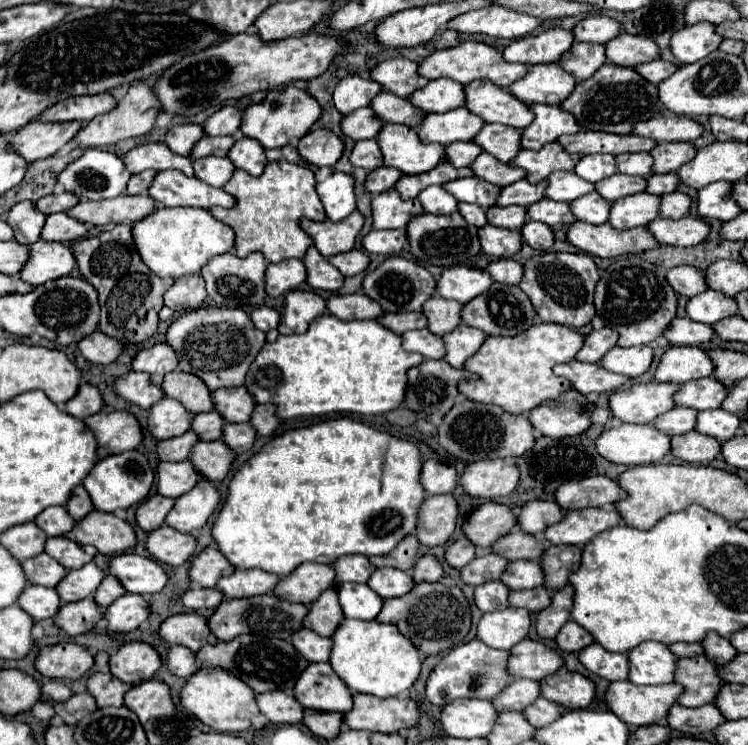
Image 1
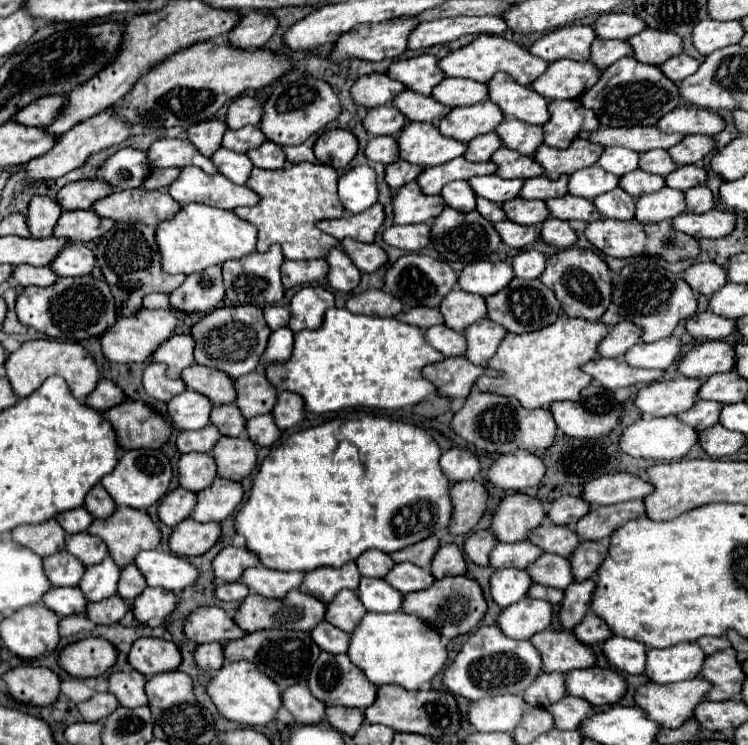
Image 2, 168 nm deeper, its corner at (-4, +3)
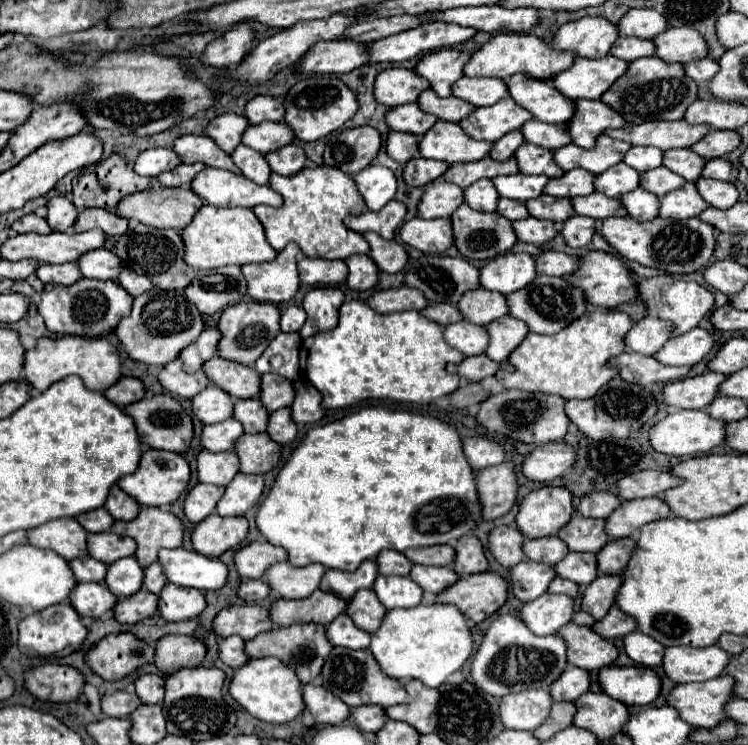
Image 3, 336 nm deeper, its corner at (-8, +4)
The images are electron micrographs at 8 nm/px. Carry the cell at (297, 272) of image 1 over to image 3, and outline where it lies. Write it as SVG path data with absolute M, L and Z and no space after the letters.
M301 257L297 269L299 269L299 279L305 285L335 285L343 283L347 277L347 265L343 261Z

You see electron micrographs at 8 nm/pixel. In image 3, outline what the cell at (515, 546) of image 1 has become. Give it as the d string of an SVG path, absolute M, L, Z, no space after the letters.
M573 515L557 537L569 547L569 551L579 553L597 553L609 541L603 519L585 519L581 515Z

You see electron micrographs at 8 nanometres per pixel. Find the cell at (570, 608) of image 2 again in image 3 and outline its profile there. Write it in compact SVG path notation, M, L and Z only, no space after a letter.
M597 575L597 579L583 589L581 609L593 615L597 621L603 619L609 607L613 605L619 585L621 585L621 575Z

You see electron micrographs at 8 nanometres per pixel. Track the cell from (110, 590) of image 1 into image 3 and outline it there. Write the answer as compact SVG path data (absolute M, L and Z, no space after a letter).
M151 563L151 565L143 571L143 589L151 591L151 593L159 593L165 583L167 583L167 581L165 581L165 577L163 577L163 569L159 569L159 563Z

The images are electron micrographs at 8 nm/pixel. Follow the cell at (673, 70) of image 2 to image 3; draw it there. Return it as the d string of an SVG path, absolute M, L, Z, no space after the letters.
M705 57L705 59L697 59L697 61L691 61L691 63L685 63L683 69L685 69L685 75L691 77L693 81L705 83L719 71L719 65L717 65L717 61Z

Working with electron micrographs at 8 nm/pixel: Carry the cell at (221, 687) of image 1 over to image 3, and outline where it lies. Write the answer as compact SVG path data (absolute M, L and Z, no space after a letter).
M275 657L251 659L243 667L235 669L235 675L229 683L229 695L247 713L265 723L289 723L305 709L301 699L301 683L295 677L295 671L291 671L291 667L283 665Z

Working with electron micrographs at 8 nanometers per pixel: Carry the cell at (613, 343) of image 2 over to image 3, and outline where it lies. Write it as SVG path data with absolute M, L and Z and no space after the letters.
M643 317L635 321L631 331L625 335L625 349L641 355L653 355L671 337L671 323L657 317Z

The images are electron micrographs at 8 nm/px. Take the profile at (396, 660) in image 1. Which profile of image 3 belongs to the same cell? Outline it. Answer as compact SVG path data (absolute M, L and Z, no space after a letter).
M417 605L411 609L391 609L385 613L379 629L371 633L369 651L381 671L399 683L417 679L427 687L437 688L447 675L459 671L473 651L471 631L465 617L453 605Z

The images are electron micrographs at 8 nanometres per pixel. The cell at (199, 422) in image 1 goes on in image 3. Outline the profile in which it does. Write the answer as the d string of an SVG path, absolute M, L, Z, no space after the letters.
M237 399L233 419L237 419L243 425L245 433L263 433L267 429L269 413L257 399Z

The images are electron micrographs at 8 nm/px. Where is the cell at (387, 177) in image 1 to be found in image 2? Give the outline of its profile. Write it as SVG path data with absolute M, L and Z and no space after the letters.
M399 160L399 162L387 166L385 182L387 182L393 190L399 190L403 184L417 180L417 176L419 176L423 170L425 170L423 166L415 166L415 164L411 164L411 162Z

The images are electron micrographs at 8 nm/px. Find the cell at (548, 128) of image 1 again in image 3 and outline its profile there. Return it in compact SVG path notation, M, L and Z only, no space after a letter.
M577 99L573 101L575 113L567 123L567 131L571 135L571 141L577 147L591 149L595 145L595 139L609 127L623 127L625 121L615 113L609 105L603 101L589 101L589 99Z

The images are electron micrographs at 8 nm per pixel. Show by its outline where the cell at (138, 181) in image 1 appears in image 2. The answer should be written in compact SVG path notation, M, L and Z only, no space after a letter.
M153 168L151 174L145 180L145 188L147 190L161 190L171 186L171 182L175 182L175 178L179 176L179 168Z

